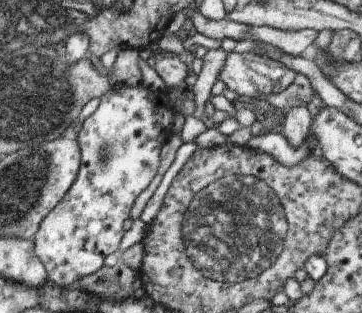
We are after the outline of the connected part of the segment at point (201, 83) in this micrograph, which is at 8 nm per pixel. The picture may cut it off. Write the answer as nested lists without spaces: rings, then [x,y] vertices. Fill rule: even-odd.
[[[208,50],[206,56],[202,58],[202,72],[196,76],[196,82],[190,90],[194,90],[194,102],[196,102],[196,112],[194,118],[200,118],[204,110],[210,110],[208,100],[210,100],[210,88],[218,80],[218,72],[222,70],[226,62],[228,52],[224,50]]]

